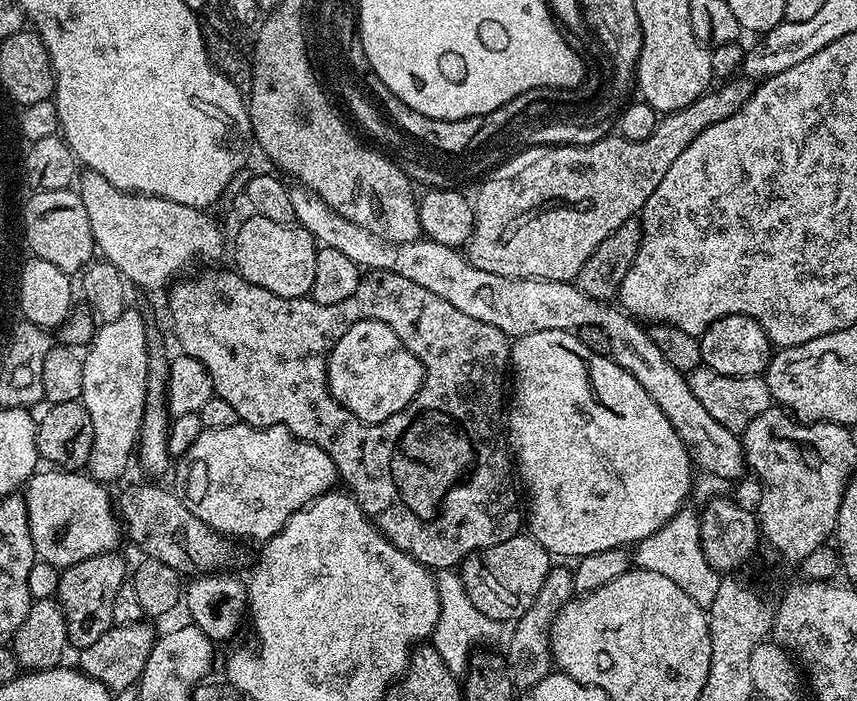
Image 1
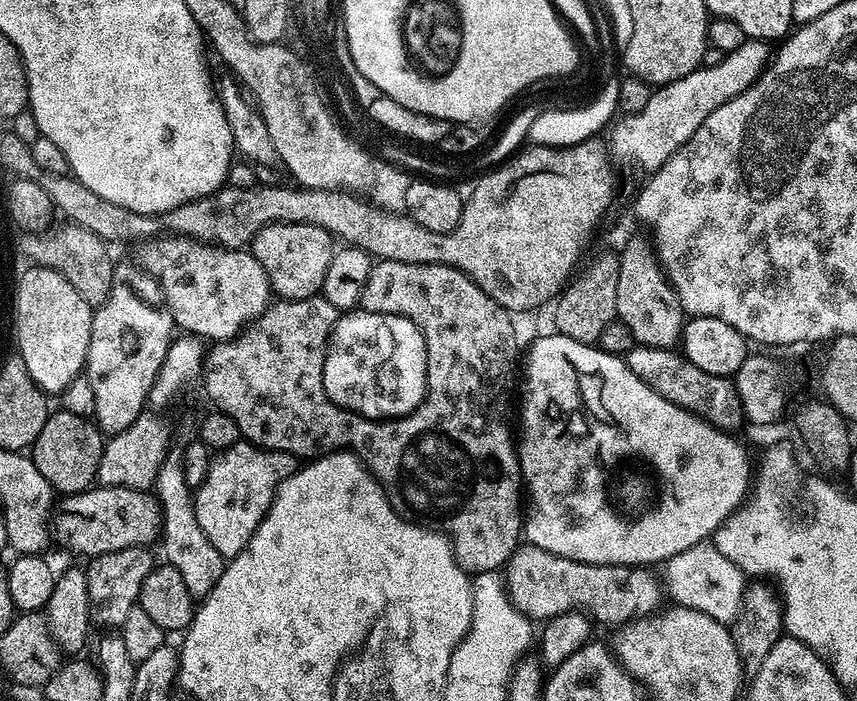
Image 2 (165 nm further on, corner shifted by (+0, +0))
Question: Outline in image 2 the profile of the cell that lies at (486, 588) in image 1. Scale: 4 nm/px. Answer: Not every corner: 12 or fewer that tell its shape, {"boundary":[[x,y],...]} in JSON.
{"boundary":[[524,542],[506,587],[533,621],[583,610],[631,624],[666,592],[648,566],[578,562]]}

